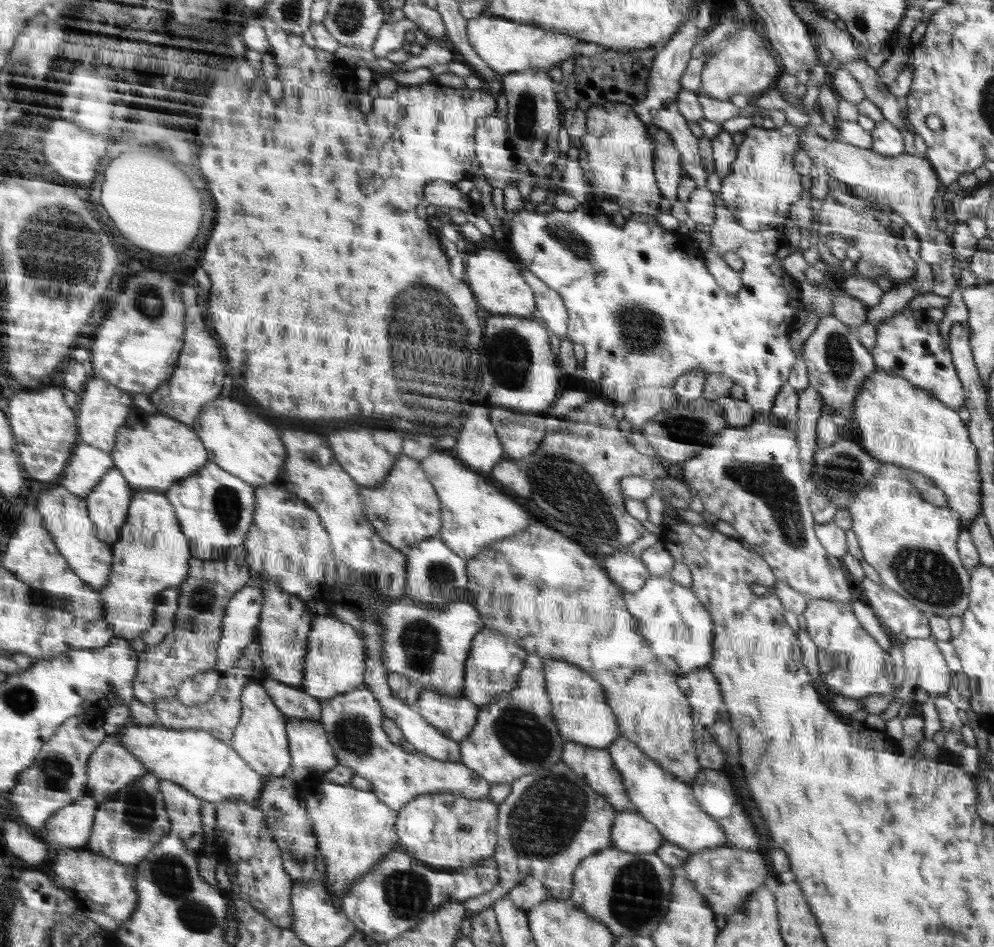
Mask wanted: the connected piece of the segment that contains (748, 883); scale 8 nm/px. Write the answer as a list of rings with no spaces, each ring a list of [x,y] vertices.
[[[728,845],[692,853],[682,868],[687,879],[708,900],[712,900],[711,907],[723,918],[735,915],[768,876],[764,858],[758,852],[748,852]]]

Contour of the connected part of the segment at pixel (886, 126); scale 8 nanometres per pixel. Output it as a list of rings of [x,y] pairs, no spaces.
[[[886,119],[879,121],[871,130],[871,146],[868,150],[879,153],[880,156],[894,158],[903,155],[906,148],[906,141],[902,138],[900,130]]]

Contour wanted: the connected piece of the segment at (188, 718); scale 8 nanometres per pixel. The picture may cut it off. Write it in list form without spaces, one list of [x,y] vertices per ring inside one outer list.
[[[232,669],[222,674],[218,690],[206,703],[188,706],[179,697],[172,700],[161,698],[154,704],[154,708],[161,718],[161,724],[168,728],[196,728],[210,732],[212,736],[229,742],[239,726],[239,719],[242,718],[242,692],[246,682],[248,682],[248,676],[244,676],[242,672],[236,672]]]

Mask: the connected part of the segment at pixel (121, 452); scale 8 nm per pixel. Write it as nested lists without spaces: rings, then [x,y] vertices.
[[[135,408],[120,431],[117,447],[113,452],[115,466],[131,481],[135,490],[168,492],[183,478],[198,471],[210,462],[202,438],[192,425],[184,424],[175,417],[161,413],[148,413]]]

